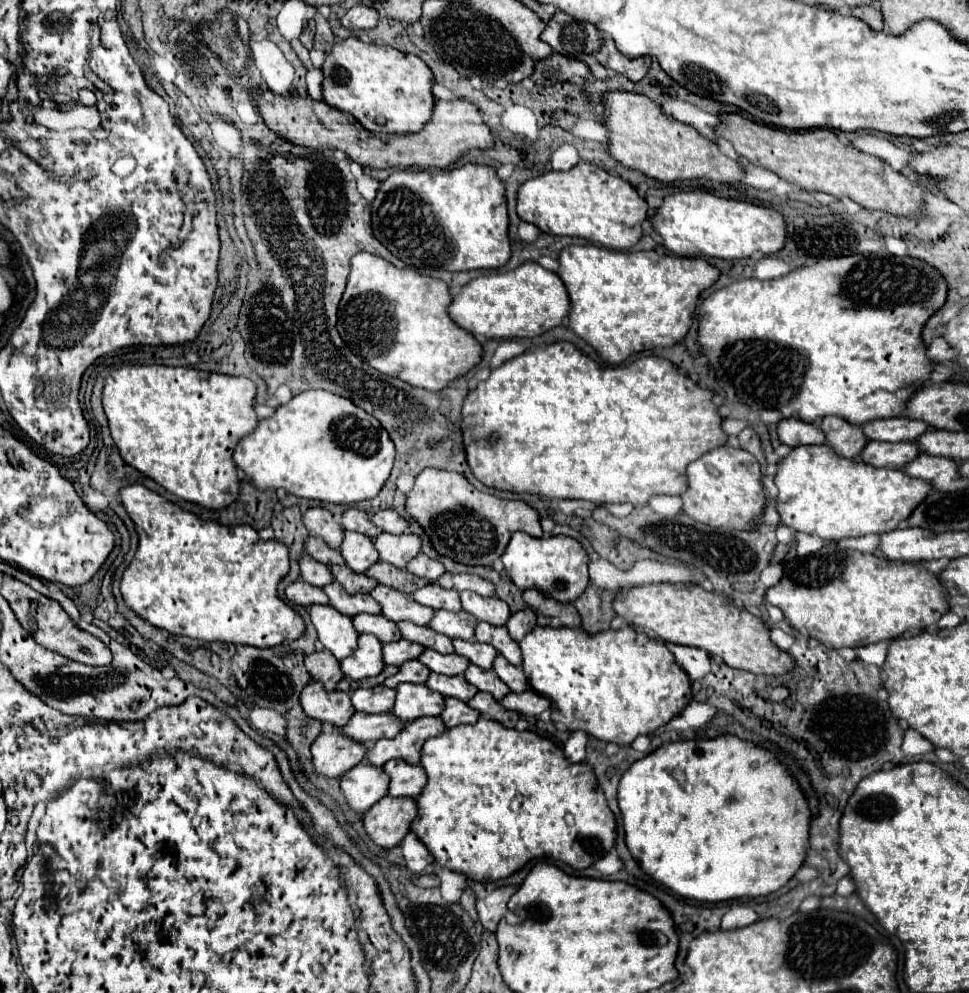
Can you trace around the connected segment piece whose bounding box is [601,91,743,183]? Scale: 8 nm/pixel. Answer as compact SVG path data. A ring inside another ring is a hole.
M607 91L601 103L605 107L603 125L609 131L607 151L621 165L663 183L685 179L711 179L719 183L741 181L743 169L737 161L725 157L715 143L701 137L693 127L669 119L649 97L629 91Z

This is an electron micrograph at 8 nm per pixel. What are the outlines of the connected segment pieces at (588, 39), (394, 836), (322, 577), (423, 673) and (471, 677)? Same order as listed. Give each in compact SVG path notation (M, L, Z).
M555 11L541 37L553 47L553 51L575 59L591 55L601 45L601 35L595 25L587 21L575 21L563 11Z
M385 795L365 813L365 829L377 845L391 849L403 841L415 817L417 817L415 799Z
M307 553L301 557L301 579L315 587L325 587L327 583L333 583L331 569L327 565L315 561Z
M413 659L413 661L405 661L401 667L399 667L399 673L395 673L393 677L389 677L387 681L385 681L385 687L397 687L399 683L425 683L427 681L427 677L429 677L429 669L423 665L423 663L419 663L417 659Z
M469 665L465 671L465 679L475 685L479 691L487 691L491 693L497 701L501 701L507 693L511 693L511 689L497 677L495 671L485 671L477 665Z

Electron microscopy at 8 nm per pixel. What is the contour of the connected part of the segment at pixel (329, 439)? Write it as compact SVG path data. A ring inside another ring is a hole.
M303 391L299 395L295 395L287 405L281 405L277 407L275 415L269 417L269 419L263 419L259 421L257 429L251 433L251 435L245 435L237 447L235 447L235 453L233 453L233 461L237 463L239 469L243 469L251 479L253 479L253 485L259 487L259 489L279 489L283 487L285 491L297 495L297 497L307 497L307 499L317 499L317 501L323 501L323 503L359 503L359 501L365 501L365 499L373 499L383 483L387 481L389 473L391 473L391 467L393 467L393 459L395 459L395 445L389 437L389 433L383 429L383 425L369 413L365 413L361 407L353 405L349 399L341 397L341 395L335 395L335 393L329 393L329 391Z

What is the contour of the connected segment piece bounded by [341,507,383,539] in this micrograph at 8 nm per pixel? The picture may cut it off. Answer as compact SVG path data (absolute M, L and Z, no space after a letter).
M353 507L343 513L341 523L343 523L343 529L347 529L347 531L361 531L361 533L365 533L365 535L371 537L371 539L375 539L377 535L383 533L383 529L379 529L379 527L369 519L369 515L367 515L365 511L353 509Z

